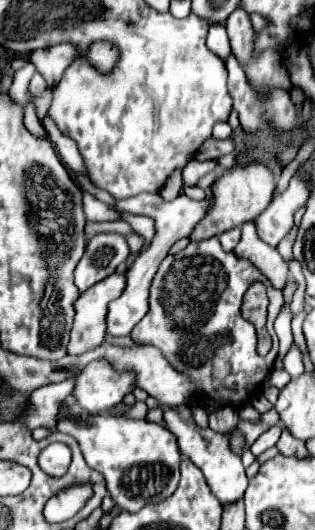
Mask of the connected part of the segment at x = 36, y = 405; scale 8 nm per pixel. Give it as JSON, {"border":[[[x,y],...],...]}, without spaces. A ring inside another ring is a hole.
{"border":[[[75,377],[65,379],[63,383],[51,383],[51,385],[43,385],[39,391],[31,393],[29,399],[29,407],[31,411],[27,411],[23,423],[29,429],[37,429],[37,427],[45,427],[49,431],[55,431],[57,425],[57,413],[59,413],[59,403],[69,397],[75,389]]]}

